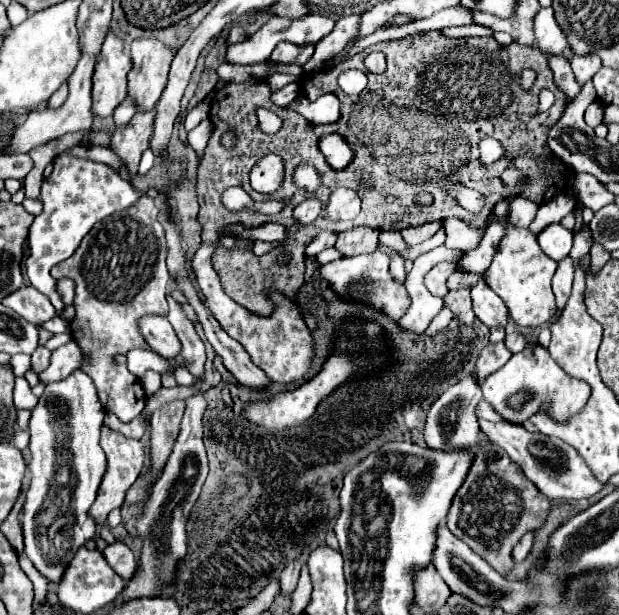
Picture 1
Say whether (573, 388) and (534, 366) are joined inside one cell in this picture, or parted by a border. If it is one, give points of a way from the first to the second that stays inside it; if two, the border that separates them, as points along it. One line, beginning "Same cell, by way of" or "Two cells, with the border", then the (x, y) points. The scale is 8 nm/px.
Same cell, by way of (549, 381)

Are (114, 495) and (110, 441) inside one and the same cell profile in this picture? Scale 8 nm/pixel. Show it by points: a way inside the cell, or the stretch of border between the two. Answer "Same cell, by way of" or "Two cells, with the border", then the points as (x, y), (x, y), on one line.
Same cell, by way of (113, 468)

